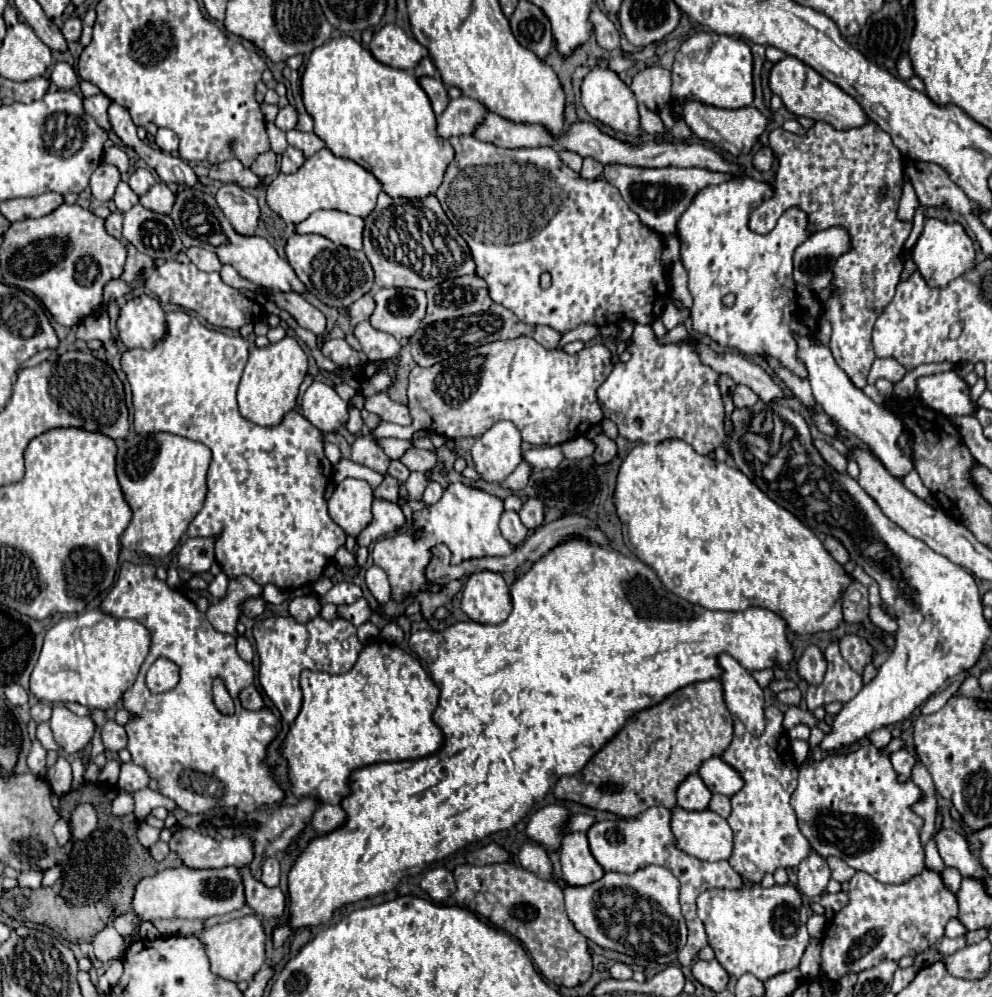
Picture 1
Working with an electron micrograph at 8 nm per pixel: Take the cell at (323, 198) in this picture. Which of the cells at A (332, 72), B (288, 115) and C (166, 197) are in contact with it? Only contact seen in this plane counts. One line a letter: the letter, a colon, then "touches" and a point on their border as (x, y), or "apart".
A: touches (356, 163)
B: apart
C: apart

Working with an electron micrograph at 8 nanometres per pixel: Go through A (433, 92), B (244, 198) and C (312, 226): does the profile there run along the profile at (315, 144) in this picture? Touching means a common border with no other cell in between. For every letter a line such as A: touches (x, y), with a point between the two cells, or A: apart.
A: apart
B: apart
C: apart

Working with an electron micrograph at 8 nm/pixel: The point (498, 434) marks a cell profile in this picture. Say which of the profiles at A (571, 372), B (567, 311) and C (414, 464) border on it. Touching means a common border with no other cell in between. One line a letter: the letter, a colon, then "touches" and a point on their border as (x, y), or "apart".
A: touches (509, 421)
B: apart
C: apart

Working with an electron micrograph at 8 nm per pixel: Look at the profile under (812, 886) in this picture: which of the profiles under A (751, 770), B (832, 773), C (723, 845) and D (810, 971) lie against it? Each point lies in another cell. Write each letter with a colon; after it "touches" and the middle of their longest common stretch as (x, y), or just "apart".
A: touches (803, 858)
B: touches (819, 854)
C: apart
D: apart

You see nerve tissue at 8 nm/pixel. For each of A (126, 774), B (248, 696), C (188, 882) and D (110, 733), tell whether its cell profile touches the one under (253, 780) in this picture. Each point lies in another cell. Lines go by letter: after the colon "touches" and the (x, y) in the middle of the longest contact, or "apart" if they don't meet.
A: touches (143, 768)
B: touches (242, 705)
C: apart
D: touches (126, 735)

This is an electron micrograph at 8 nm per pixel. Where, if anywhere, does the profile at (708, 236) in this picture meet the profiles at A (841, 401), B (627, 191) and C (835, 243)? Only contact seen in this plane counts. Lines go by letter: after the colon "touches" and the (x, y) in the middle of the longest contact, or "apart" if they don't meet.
A: touches (797, 353)
B: touches (693, 200)
C: touches (793, 267)

